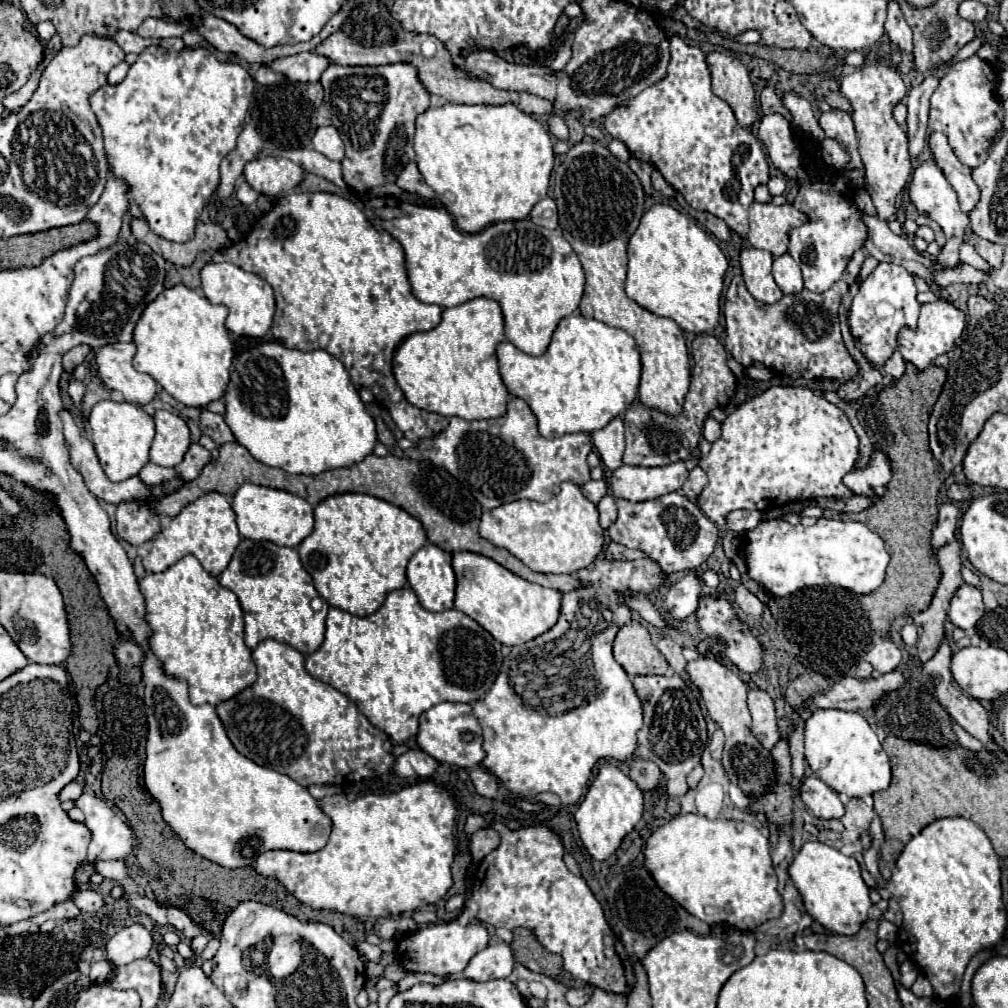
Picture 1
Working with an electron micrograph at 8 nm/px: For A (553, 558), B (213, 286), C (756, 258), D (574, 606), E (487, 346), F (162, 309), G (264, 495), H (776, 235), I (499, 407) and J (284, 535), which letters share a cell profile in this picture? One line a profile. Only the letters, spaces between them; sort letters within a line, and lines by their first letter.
A
B
C
D
E I
F
G J
H

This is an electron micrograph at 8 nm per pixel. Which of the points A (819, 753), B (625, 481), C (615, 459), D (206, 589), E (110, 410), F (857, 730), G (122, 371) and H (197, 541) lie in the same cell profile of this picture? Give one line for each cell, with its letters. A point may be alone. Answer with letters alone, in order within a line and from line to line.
A F
B
C
D
E
G
H

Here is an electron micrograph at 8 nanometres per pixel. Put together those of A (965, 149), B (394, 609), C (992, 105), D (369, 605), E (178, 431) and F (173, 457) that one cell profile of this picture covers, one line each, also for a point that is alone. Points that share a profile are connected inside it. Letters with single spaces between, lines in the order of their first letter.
A C
B
D
E F

